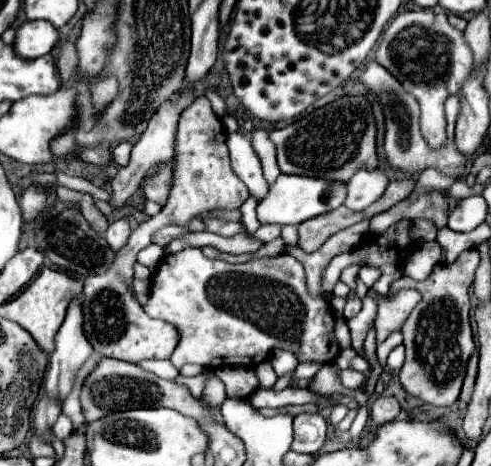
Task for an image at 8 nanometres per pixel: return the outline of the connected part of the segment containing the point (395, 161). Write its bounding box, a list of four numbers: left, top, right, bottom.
[359,61,465,175]

